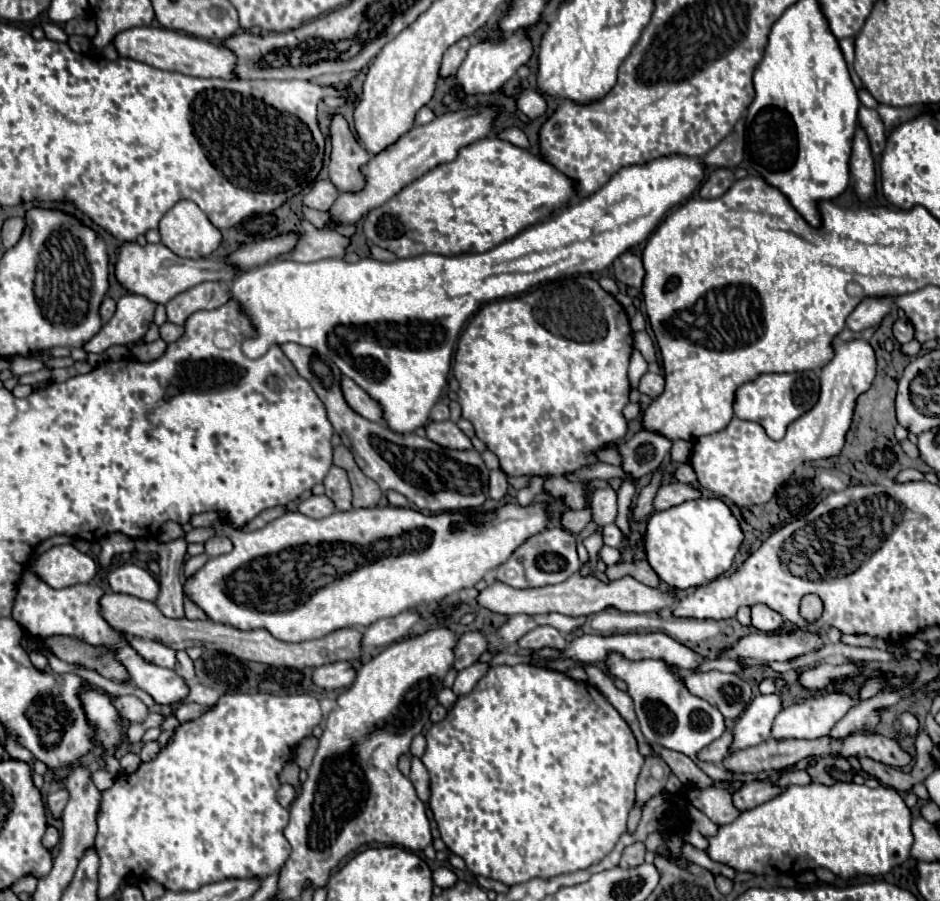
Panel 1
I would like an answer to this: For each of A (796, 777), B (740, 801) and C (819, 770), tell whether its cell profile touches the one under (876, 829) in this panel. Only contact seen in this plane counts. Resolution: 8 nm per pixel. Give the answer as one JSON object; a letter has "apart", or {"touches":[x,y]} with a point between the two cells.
{"A":{"touches":[799,784]},"B":{"touches":[766,801]},"C":{"touches":[825,784]}}

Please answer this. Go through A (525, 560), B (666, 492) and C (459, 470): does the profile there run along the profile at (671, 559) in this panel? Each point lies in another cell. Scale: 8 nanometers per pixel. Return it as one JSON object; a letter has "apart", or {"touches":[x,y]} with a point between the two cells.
{"A":"apart","B":{"touches":[679,504]},"C":"apart"}

